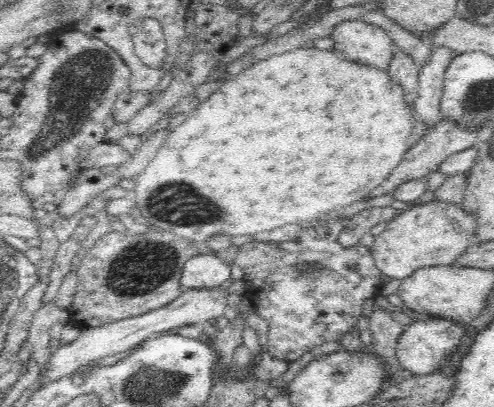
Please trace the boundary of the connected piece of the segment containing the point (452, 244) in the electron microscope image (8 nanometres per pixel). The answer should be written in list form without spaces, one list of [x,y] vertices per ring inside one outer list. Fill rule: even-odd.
[[[430,200],[416,202],[408,210],[401,211],[390,223],[384,232],[375,236],[374,245],[371,247],[371,256],[376,268],[384,275],[396,278],[400,281],[416,272],[419,268],[450,265],[457,260],[476,240],[477,217],[465,212],[461,204],[452,204],[442,200]]]

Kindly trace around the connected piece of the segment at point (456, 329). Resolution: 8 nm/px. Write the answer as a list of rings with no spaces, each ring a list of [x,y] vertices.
[[[444,318],[420,320],[404,327],[397,342],[397,359],[401,371],[411,376],[437,372],[442,367],[442,362],[446,360],[446,356],[455,356],[455,348],[460,343],[464,329],[464,325]]]

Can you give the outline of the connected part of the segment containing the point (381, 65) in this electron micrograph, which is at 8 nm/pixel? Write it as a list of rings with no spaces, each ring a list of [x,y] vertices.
[[[361,18],[337,24],[331,37],[334,39],[333,50],[342,58],[382,71],[387,70],[398,48],[388,32]]]

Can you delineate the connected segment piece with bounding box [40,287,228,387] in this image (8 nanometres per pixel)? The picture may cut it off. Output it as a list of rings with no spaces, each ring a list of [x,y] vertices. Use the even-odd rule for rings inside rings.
[[[220,287],[193,288],[183,290],[183,293],[173,300],[170,304],[146,312],[141,316],[134,316],[125,320],[118,320],[105,326],[81,329],[81,334],[71,343],[63,342],[60,347],[50,356],[48,368],[44,373],[40,387],[53,380],[58,380],[63,376],[70,376],[76,370],[90,362],[105,356],[112,356],[116,353],[124,352],[136,347],[146,339],[153,336],[166,334],[169,330],[184,326],[199,326],[207,321],[218,320],[225,316],[227,310],[226,295],[228,291],[221,290]]]

